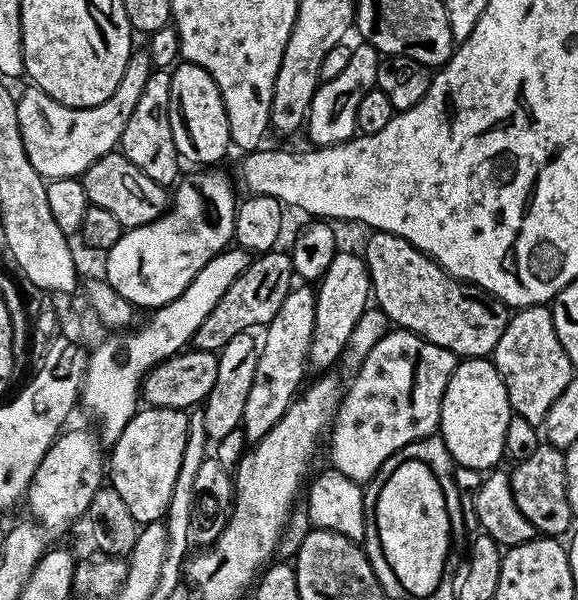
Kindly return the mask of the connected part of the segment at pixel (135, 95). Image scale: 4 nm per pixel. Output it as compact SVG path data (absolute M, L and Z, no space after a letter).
M135 49L111 96L102 104L86 109L64 106L41 89L26 87L17 97L16 116L27 160L41 178L52 181L79 177L88 170L90 164L96 163L106 154L113 153L153 69L147 49Z

